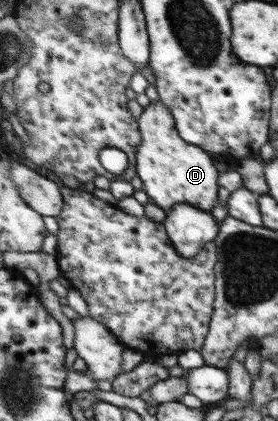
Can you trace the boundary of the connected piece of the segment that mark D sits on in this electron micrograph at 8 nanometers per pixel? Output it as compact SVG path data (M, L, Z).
M161 100L149 103L139 121L142 142L137 150L137 174L144 180L144 190L142 191L148 192L152 202L156 202L156 205L166 212L170 212L176 204L190 204L194 208L211 212L212 208L219 202L219 173L210 153L198 145L190 144L181 135L173 112Z

